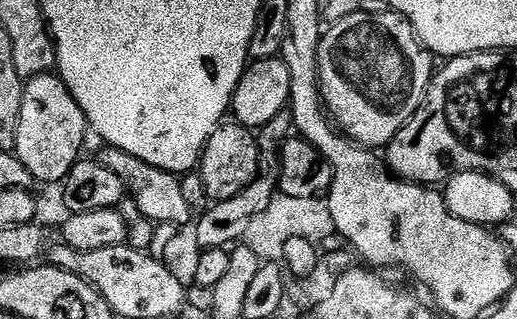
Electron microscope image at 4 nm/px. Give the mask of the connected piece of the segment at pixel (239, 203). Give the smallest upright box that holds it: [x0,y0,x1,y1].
[196,108,294,249]

